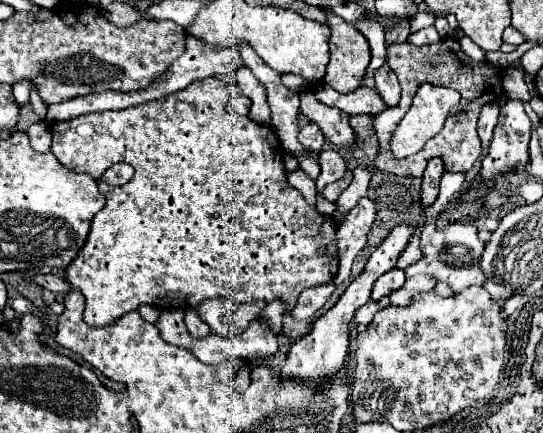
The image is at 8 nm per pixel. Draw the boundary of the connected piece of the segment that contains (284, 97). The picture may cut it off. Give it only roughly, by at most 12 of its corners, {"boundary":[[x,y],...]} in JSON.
{"boundary":[[239,44],[249,70],[267,88],[271,128],[281,146],[309,152],[297,140],[299,92],[287,90],[249,44]]}

